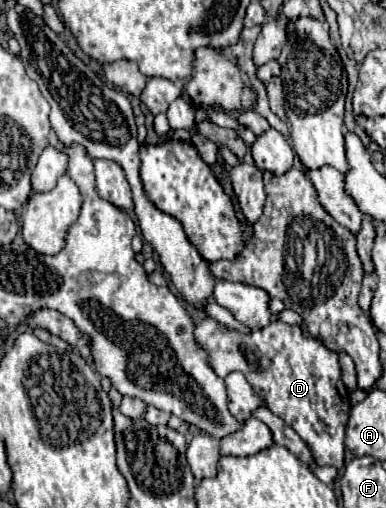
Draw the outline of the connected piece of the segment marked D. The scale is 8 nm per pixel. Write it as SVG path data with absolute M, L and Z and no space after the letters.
M206 316L202 324L196 326L196 340L208 350L210 364L220 378L226 378L230 372L242 372L246 380L256 388L256 396L264 400L264 404L272 410L272 414L280 416L284 424L296 430L296 434L308 446L312 458L318 466L332 466L336 470L344 468L344 436L346 436L346 422L350 414L350 392L346 390L340 378L340 364L338 354L324 348L316 338L310 338L302 332L300 326L288 326L280 320L272 320L266 328L242 334L232 330L214 318Z

